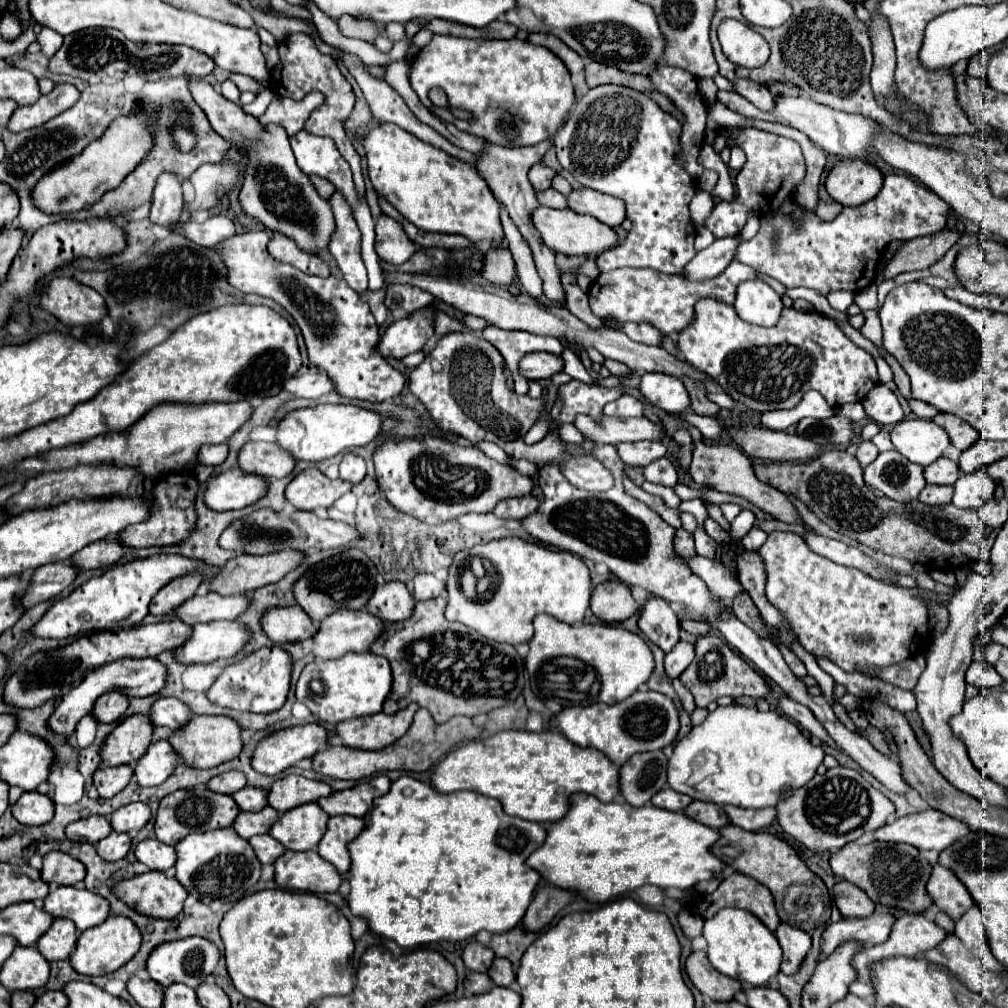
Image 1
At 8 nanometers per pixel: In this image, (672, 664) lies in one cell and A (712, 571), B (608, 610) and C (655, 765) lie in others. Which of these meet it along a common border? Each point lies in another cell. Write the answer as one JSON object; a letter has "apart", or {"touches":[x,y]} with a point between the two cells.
{"A":"apart","B":"apart","C":"apart"}

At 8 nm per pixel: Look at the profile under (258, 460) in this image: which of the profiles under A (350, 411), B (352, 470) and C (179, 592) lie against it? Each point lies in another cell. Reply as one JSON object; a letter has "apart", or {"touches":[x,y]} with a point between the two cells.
{"A":{"touches":[286,450]},"B":"apart","C":"apart"}

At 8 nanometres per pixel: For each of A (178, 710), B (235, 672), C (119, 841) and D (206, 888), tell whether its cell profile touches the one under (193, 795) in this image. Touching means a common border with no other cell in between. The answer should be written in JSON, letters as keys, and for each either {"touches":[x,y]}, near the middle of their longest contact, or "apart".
{"A":"apart","B":"apart","C":"apart","D":{"touches":[203,832]}}

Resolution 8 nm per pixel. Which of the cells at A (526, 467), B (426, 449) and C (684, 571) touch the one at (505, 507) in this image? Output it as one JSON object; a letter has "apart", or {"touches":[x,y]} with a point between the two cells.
{"A":"apart","B":{"touches":[511,497]},"C":{"touches":[533,512]}}

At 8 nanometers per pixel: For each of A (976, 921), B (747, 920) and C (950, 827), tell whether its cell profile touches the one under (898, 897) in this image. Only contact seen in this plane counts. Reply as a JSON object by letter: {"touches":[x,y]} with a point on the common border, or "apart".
{"A":"apart","B":"apart","C":{"touches":[895,843]}}

